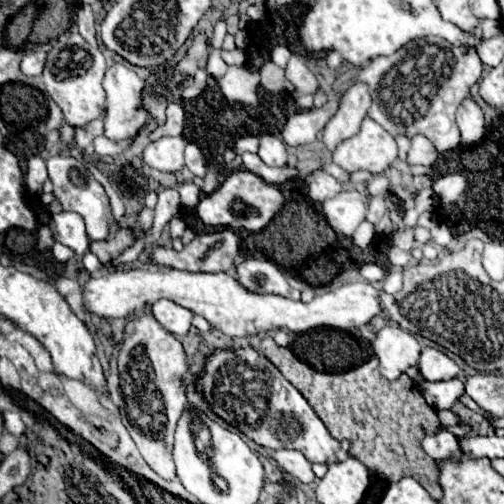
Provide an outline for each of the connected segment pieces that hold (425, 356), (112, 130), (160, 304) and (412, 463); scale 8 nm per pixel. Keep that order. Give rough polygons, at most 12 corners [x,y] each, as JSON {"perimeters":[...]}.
{"perimeters":[[[423,348],[419,370],[425,380],[441,382],[459,366],[435,348]],[[129,62],[107,68],[105,136],[123,140],[149,126],[145,82]],[[171,302],[151,306],[159,324],[185,336],[191,330],[193,312]],[[271,336],[259,352],[311,402],[333,438],[389,482],[437,502],[421,448],[439,416],[377,358],[317,372]]]}

